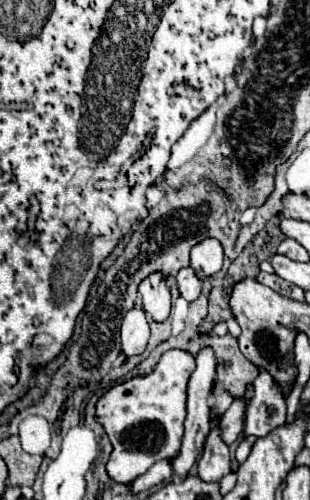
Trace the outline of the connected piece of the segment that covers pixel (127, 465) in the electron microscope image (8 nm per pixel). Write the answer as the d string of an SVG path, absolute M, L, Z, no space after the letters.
M169 350L161 356L159 364L155 366L155 370L151 374L147 374L145 378L135 378L127 384L121 386L113 386L97 404L97 416L99 422L105 426L109 440L113 444L113 454L111 460L107 464L107 472L115 482L133 482L137 476L145 474L155 462L163 460L163 458L175 458L179 454L181 448L181 440L183 440L183 420L187 416L187 382L189 376L195 370L195 358L185 352L185 350Z

